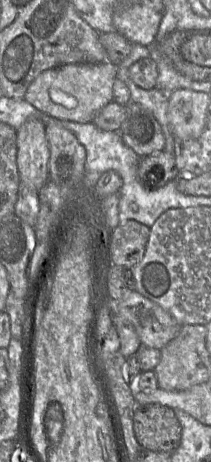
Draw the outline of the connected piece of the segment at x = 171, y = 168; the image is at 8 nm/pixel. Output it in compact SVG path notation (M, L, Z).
M164 150L141 157L137 167L140 184L147 190L156 190L180 176L175 154Z

